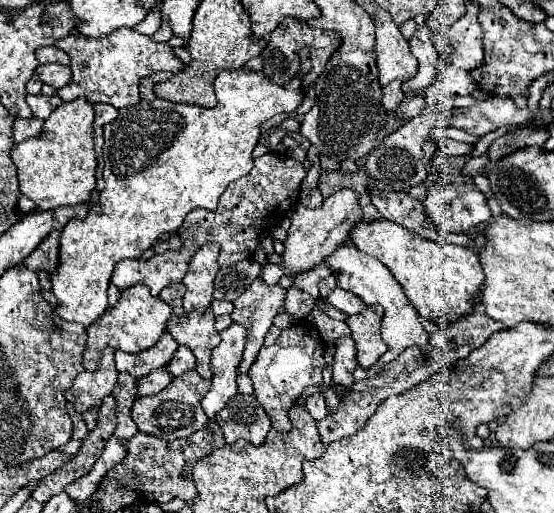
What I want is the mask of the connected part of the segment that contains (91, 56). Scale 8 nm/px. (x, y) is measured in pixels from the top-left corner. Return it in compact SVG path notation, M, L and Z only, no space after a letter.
M121 28L101 38L89 36L75 36L69 34L55 42L57 48L69 54L71 58L71 84L57 90L57 96L65 102L71 102L79 96L87 98L87 102L105 102L113 104L115 108L127 108L139 102L139 80L155 74L159 70L165 72L179 72L183 68L181 60L173 54L173 50L165 42L153 42L149 36L137 34L129 28Z

